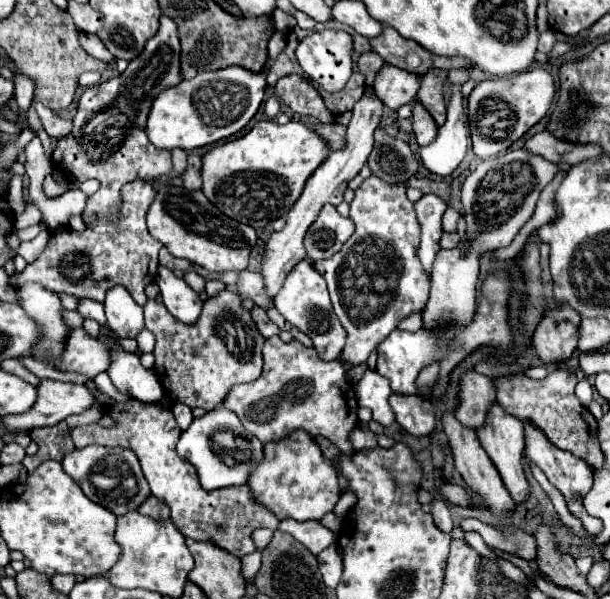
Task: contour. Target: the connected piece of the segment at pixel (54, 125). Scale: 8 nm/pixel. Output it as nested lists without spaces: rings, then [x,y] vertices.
[[[40,102],[35,103],[33,107],[37,109],[37,115],[39,115],[39,119],[41,119],[41,123],[43,123],[43,127],[45,127],[45,131],[47,131],[49,137],[63,139],[63,137],[67,137],[71,133],[73,119],[63,117],[63,115],[57,115],[55,111],[43,107],[43,104]]]

